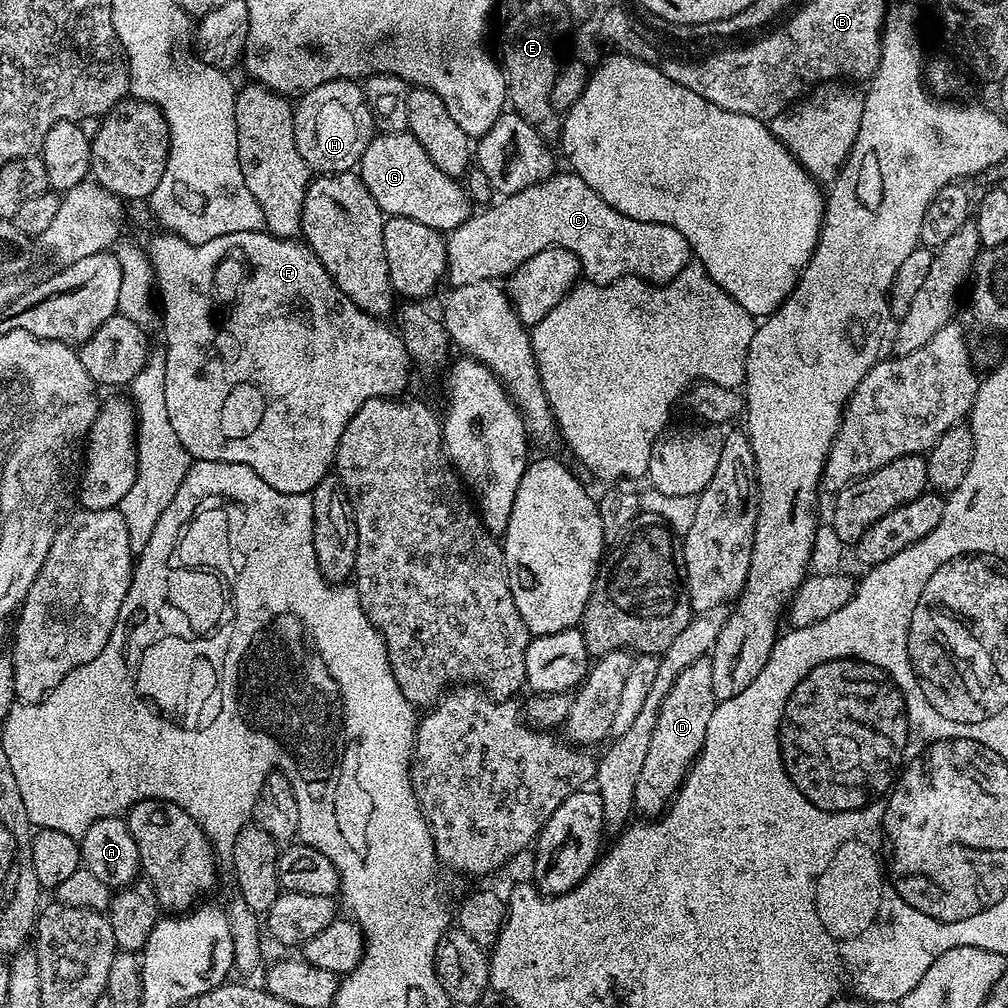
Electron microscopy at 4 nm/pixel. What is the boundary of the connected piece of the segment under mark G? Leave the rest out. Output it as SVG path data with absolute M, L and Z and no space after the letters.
M409 131L373 135L360 156L358 175L385 217L410 218L414 222L422 222L422 226L430 226L436 232L447 234L462 226L470 215L467 191L457 179L438 170L438 166L430 162L430 154L422 150L418 138L414 138Z

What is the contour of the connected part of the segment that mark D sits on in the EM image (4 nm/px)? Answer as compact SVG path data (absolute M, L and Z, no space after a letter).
M708 656L698 658L678 674L678 682L670 686L666 702L658 714L658 726L654 726L654 735L646 749L646 759L638 773L638 786L634 786L636 799L635 811L641 817L656 818L671 805L676 793L684 785L688 771L692 769L706 742L707 727L710 726L710 714L714 714L718 697L714 694L714 670Z

